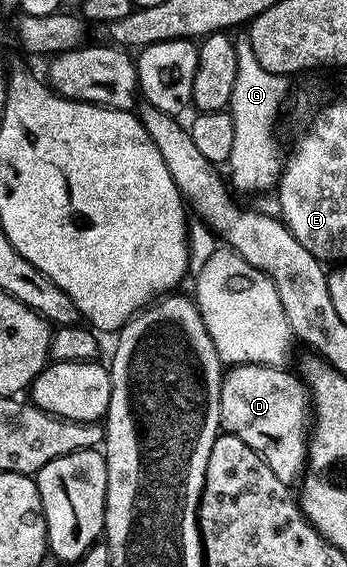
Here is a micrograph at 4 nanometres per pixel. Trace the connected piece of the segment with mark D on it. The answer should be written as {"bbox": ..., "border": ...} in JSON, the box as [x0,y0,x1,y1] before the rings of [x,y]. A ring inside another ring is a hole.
{"bbox":[218,365,310,486],"border":[[[278,365],[231,366],[220,379],[218,415],[223,432],[242,439],[242,443],[253,449],[284,485],[291,486],[301,480],[308,460],[306,430],[310,425],[310,394],[303,380],[295,372],[287,373],[286,370]]]}

